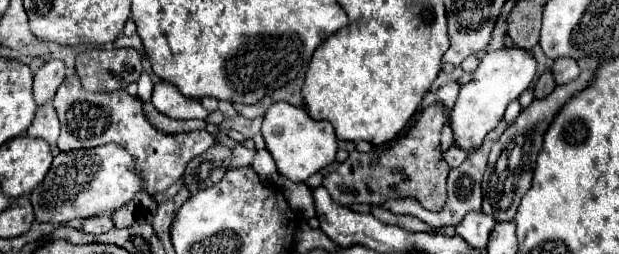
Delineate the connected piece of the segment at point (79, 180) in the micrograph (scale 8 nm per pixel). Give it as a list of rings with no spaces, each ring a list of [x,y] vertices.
[[[104,144],[88,150],[60,152],[46,178],[32,190],[30,202],[38,222],[66,224],[74,218],[92,218],[112,214],[140,190],[140,178],[134,172],[134,158],[116,144]]]

